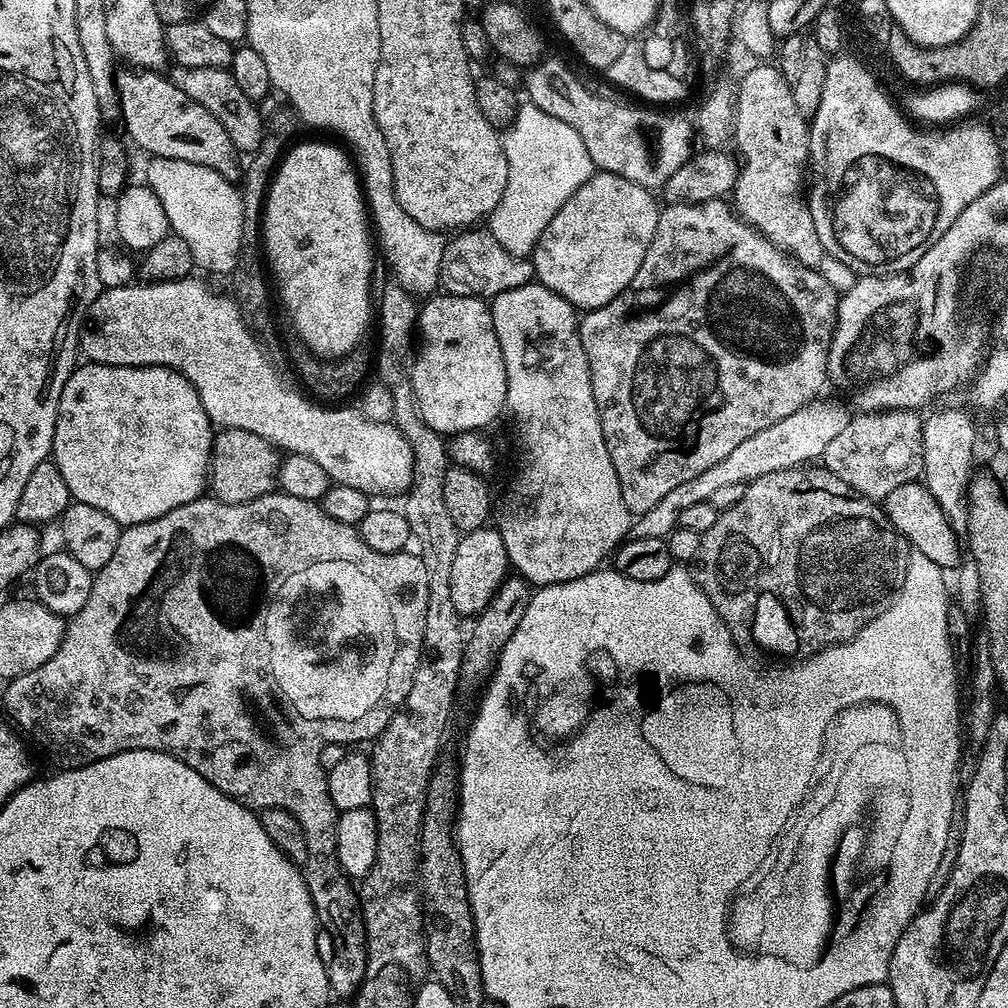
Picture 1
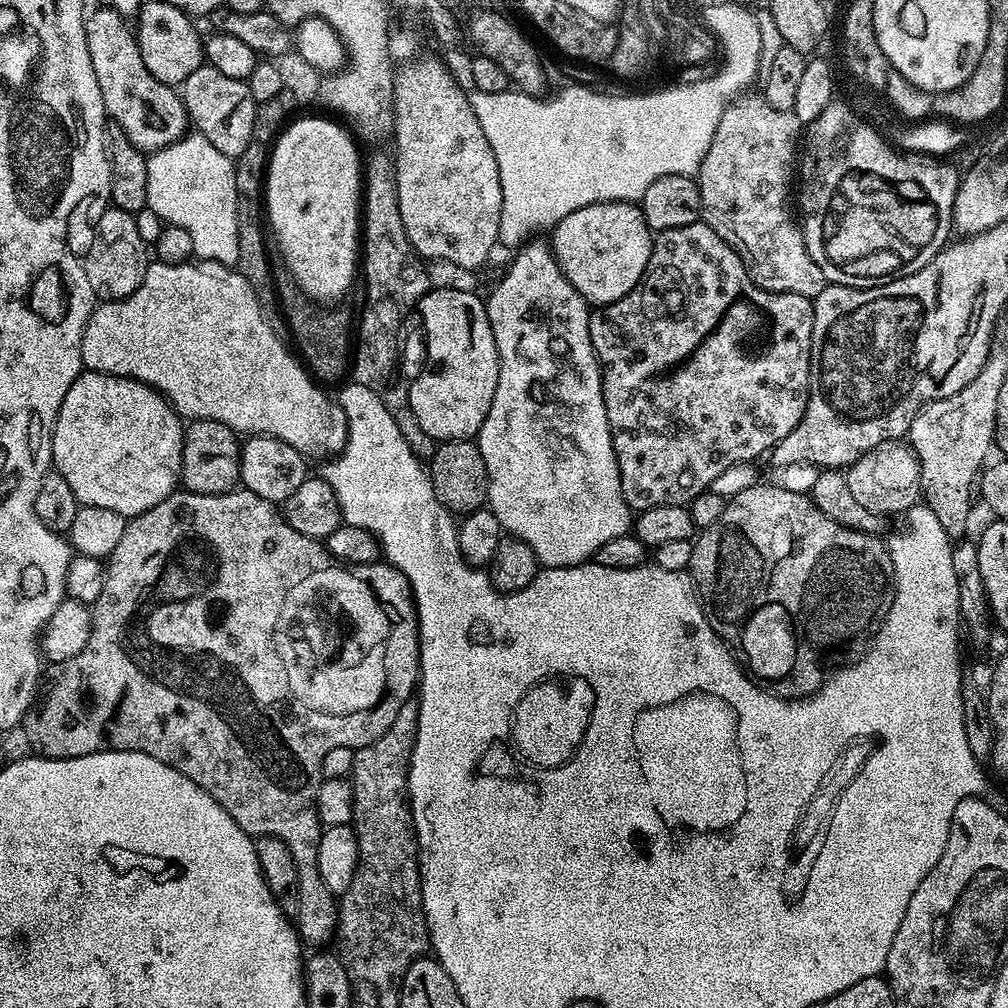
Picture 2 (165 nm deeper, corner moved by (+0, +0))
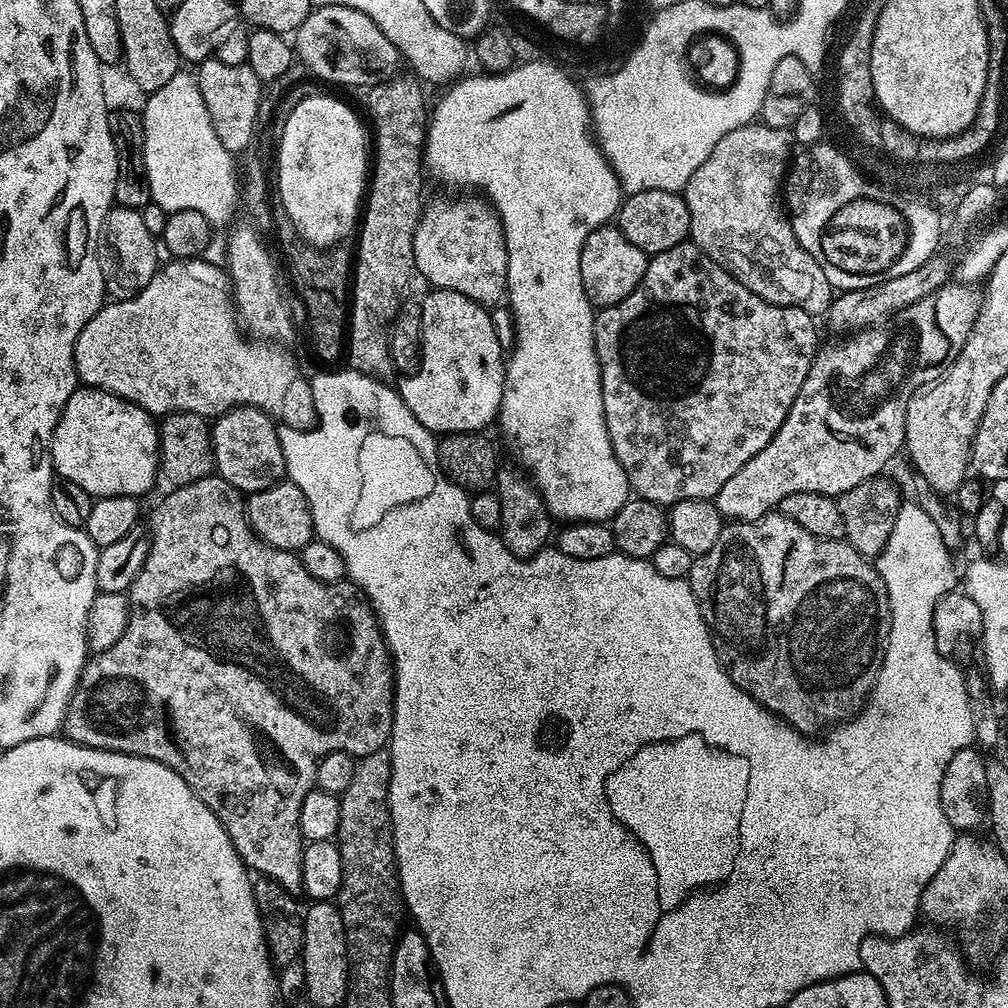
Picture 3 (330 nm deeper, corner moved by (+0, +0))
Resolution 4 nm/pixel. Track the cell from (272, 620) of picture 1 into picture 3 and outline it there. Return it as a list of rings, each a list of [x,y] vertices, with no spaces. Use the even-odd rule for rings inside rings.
[[[218,474],[207,476],[206,478],[198,478],[198,482],[190,482],[182,484],[171,489],[172,493],[157,506],[152,512],[152,524],[150,523],[150,539],[152,545],[148,551],[146,562],[142,566],[142,570],[134,578],[134,582],[128,587],[128,625],[122,634],[122,638],[118,638],[118,642],[114,642],[114,646],[110,646],[110,650],[105,652],[95,653],[94,658],[89,659],[84,665],[78,686],[74,690],[74,694],[68,703],[68,709],[64,715],[64,726],[62,729],[63,735],[71,740],[73,744],[81,744],[87,748],[101,748],[107,752],[121,752],[127,756],[141,756],[147,760],[158,762],[162,766],[166,766],[170,770],[174,770],[174,774],[178,774],[186,782],[186,786],[190,786],[193,792],[206,807],[212,809],[212,812],[222,822],[222,826],[226,830],[226,834],[230,838],[230,842],[234,842],[234,850],[238,850],[238,854],[242,858],[242,862],[251,870],[257,877],[268,877],[274,882],[280,884],[286,891],[293,894],[303,893],[302,886],[302,854],[304,853],[304,845],[306,843],[304,836],[300,833],[300,823],[298,822],[298,814],[302,810],[302,798],[306,798],[306,794],[310,794],[313,788],[316,787],[316,771],[318,770],[318,762],[326,754],[331,752],[342,752],[345,750],[358,750],[360,756],[366,754],[374,754],[381,751],[389,743],[392,734],[392,706],[394,703],[394,669],[392,666],[392,657],[388,655],[388,643],[384,640],[384,634],[380,630],[380,622],[375,612],[372,611],[371,604],[364,599],[363,592],[351,582],[341,582],[338,584],[327,584],[326,582],[318,582],[318,578],[314,578],[314,574],[306,571],[306,566],[302,566],[299,555],[286,550],[278,550],[274,546],[270,546],[266,542],[262,542],[256,537],[248,524],[248,513],[246,511],[246,500],[239,490],[234,486],[230,486],[230,482],[226,482]]]

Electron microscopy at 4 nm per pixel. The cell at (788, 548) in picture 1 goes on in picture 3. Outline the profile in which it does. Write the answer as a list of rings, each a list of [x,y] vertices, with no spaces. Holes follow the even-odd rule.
[[[773,510],[757,520],[729,523],[722,530],[718,542],[714,542],[714,546],[710,546],[706,554],[693,559],[690,583],[704,620],[708,624],[708,630],[712,634],[712,644],[716,648],[720,665],[728,669],[728,677],[742,691],[749,692],[761,706],[779,716],[783,723],[812,738],[845,720],[851,720],[853,716],[864,711],[884,661],[884,651],[888,645],[888,635],[892,625],[892,607],[888,601],[888,588],[882,582],[875,563],[858,550],[854,550],[854,546],[850,546],[847,540],[819,540],[814,534],[802,530],[798,522]]]

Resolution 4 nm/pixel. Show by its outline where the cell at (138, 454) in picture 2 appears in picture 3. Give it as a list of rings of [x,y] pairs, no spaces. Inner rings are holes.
[[[87,386],[77,387],[76,392],[70,394],[70,398],[64,403],[64,409],[58,418],[56,429],[52,435],[52,466],[55,475],[59,479],[74,482],[74,486],[82,486],[82,490],[86,490],[86,494],[90,494],[93,498],[101,496],[135,496],[137,498],[144,498],[144,495],[155,486],[156,476],[158,480],[160,433],[157,421],[154,419],[153,413],[140,408],[137,404],[131,404],[130,401],[122,399],[121,396],[115,396],[113,392],[104,392],[100,388],[89,388]]]

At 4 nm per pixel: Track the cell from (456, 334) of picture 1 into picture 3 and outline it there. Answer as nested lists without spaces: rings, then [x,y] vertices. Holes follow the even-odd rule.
[[[445,288],[429,291],[419,304],[419,368],[400,380],[402,381],[398,384],[400,397],[406,402],[410,414],[414,414],[414,418],[418,418],[418,422],[434,434],[478,432],[487,429],[487,424],[491,420],[493,423],[500,414],[506,367],[506,348],[504,352],[503,346],[500,345],[500,336],[496,333],[491,318],[488,317],[489,309]]]

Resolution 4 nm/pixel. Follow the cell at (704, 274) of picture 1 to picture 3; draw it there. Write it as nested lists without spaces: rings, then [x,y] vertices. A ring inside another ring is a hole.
[[[691,242],[679,244],[668,252],[651,257],[646,274],[636,289],[622,298],[622,302],[599,309],[595,313],[594,323],[604,421],[612,449],[626,474],[629,489],[639,499],[661,506],[671,506],[683,500],[715,498],[722,486],[726,486],[726,482],[730,482],[730,478],[734,478],[734,474],[738,474],[738,470],[742,470],[742,466],[746,466],[746,462],[750,462],[750,458],[754,458],[754,454],[758,454],[758,450],[765,448],[774,434],[778,434],[786,414],[790,414],[790,406],[794,406],[794,398],[798,398],[798,390],[802,390],[802,382],[806,382],[806,374],[818,351],[817,321],[809,312],[801,308],[783,308],[758,298],[758,294],[746,290],[742,282],[738,282],[721,264],[711,260],[697,244]]]

